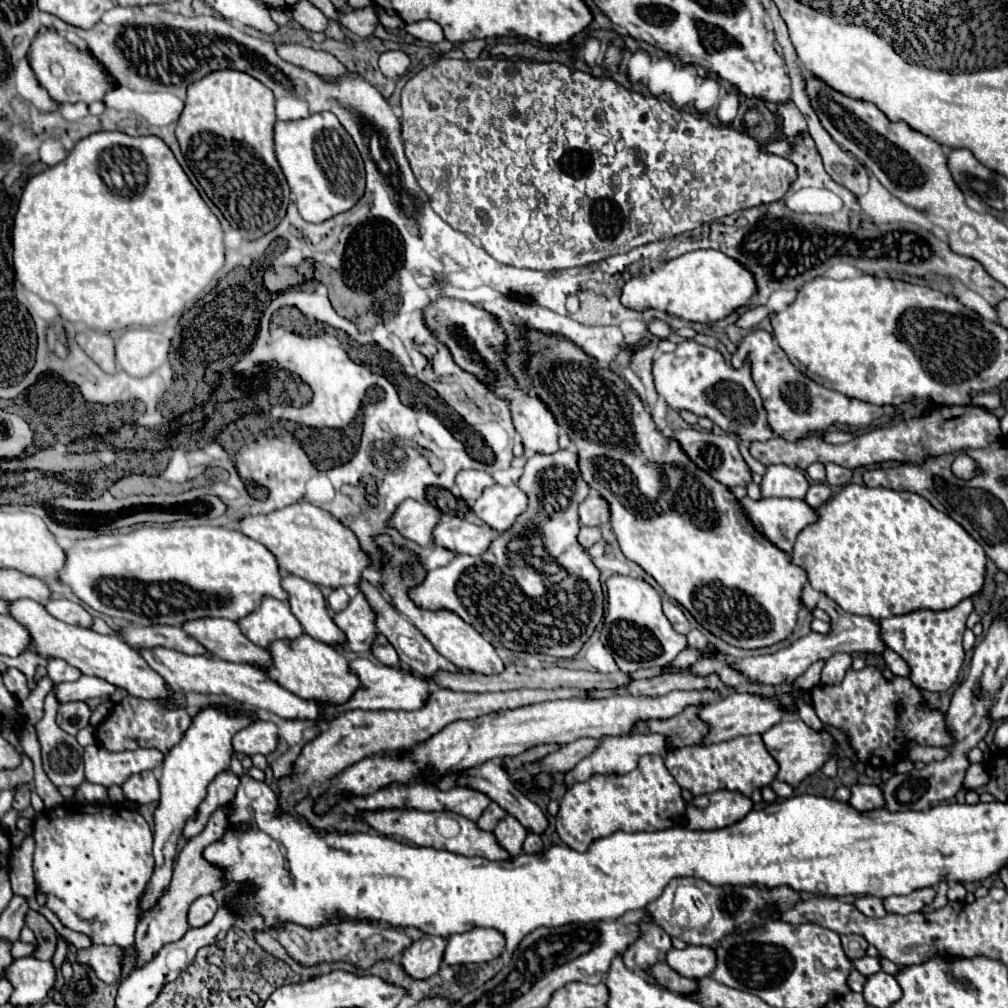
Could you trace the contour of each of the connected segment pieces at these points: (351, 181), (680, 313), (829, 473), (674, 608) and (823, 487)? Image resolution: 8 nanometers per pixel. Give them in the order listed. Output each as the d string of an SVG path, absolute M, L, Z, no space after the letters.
M317 113L289 123L277 121L275 155L295 195L295 205L309 223L323 223L353 209L365 193L365 165L359 149L331 113Z
M703 249L691 251L677 259L667 261L663 267L653 269L649 275L637 275L629 279L621 289L621 303L633 311L657 309L667 315L711 325L741 305L749 305L751 295L755 293L755 281L749 271L743 271L739 263L727 259L721 251Z
M829 463L825 465L826 480L831 487L843 487L851 481L851 469Z
M663 601L663 613L667 615L667 619L671 621L671 625L679 631L679 633L683 633L683 635L687 635L689 633L689 629L691 629L689 621L687 621L687 617L685 617L685 613L681 611L681 607L677 605L677 603L673 603L673 601Z
M813 483L805 495L805 503L809 503L813 509L819 509L825 503L829 503L831 497L833 497L833 491L827 483Z

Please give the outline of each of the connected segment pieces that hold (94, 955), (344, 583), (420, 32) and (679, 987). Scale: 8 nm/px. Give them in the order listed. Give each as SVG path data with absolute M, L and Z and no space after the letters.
M91 945L89 949L77 949L77 961L89 967L95 973L95 977L99 977L105 983L119 983L121 977L119 959L121 959L119 947Z
M307 501L293 503L269 515L245 517L241 521L241 533L263 543L279 559L283 571L319 587L357 587L363 579L363 569L371 565L371 557L361 549L357 535L329 511Z
M435 21L411 23L411 25L405 27L405 31L409 35L413 35L415 39L421 39L421 41L427 41L427 43L439 43L439 41L443 41L443 29Z
M655 963L655 967L651 967L647 973L655 975L655 979L659 979L659 983L673 993L689 995L691 991L695 991L695 981L675 975L675 971L671 971L671 967L667 967L667 963Z

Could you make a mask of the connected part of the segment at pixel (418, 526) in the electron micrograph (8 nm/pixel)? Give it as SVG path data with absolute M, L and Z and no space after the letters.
M405 499L389 519L389 527L397 529L405 539L427 545L431 541L431 527L439 523L439 515L441 511L431 505L421 505L413 499Z

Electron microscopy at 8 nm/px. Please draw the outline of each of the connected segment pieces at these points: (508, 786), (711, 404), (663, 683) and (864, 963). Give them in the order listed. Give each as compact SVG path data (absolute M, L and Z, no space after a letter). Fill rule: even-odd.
M493 761L461 771L457 777L457 785L481 791L491 801L501 805L509 815L517 817L519 823L533 833L543 833L547 827L543 811L513 785L509 773Z
M683 341L673 353L659 353L653 359L653 381L657 393L665 403L675 411L691 411L697 417L709 417L723 431L743 437L743 441L767 441L773 437L773 431L767 423L767 411L763 407L761 395L751 379L747 367L735 369L717 349L709 349L695 341ZM745 409L745 421L743 421Z
M679 673L679 675L657 675L651 679L637 679L635 683L631 683L631 687L627 687L627 691L589 691L589 697L609 697L609 695L619 695L619 693L631 693L631 695L665 695L667 691L673 689L699 689L699 687L711 687L717 689L721 693L721 697L725 697L729 693L729 689L719 683L719 679L715 679L715 675L709 677L695 677L695 675L687 675L687 673Z
M863 957L863 959L855 959L853 961L853 967L861 973L861 975L865 975L865 977L869 977L869 975L875 975L875 973L879 973L881 971L881 959L879 957Z

